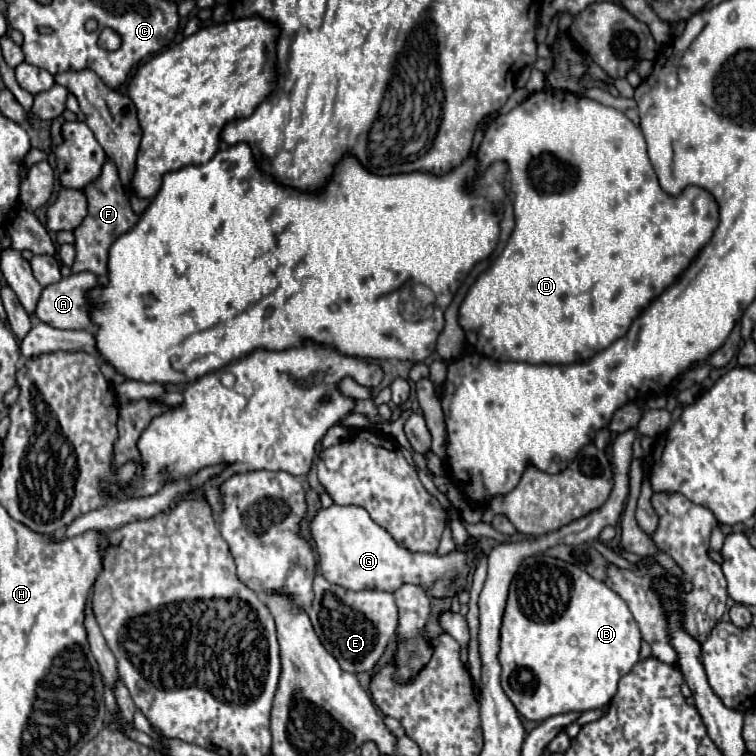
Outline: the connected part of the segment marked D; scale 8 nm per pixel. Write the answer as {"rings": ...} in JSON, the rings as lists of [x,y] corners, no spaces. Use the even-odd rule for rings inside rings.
{"rings":[[[553,89],[553,91],[539,91],[531,93],[523,103],[519,103],[515,109],[511,109],[505,115],[499,115],[493,119],[493,123],[487,127],[485,137],[476,152],[477,172],[482,175],[491,163],[505,161],[509,167],[511,177],[511,191],[515,193],[515,229],[503,249],[503,253],[497,257],[497,261],[479,275],[479,279],[469,289],[465,301],[459,309],[459,325],[465,331],[467,343],[481,355],[497,361],[525,361],[525,363],[549,363],[549,365],[567,365],[577,361],[587,361],[595,353],[609,347],[615,339],[623,337],[631,325],[631,321],[649,305],[657,295],[661,295],[671,283],[679,279],[679,275],[689,267],[689,263],[695,259],[695,255],[709,243],[717,221],[717,203],[713,197],[699,187],[687,187],[679,197],[667,195],[657,181],[657,175],[651,167],[651,161],[647,157],[647,143],[639,127],[635,127],[625,113],[619,113],[613,107],[605,107],[597,101],[591,101],[583,95]]]}

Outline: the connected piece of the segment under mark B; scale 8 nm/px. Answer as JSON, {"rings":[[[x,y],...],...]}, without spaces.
{"rings":[[[541,555],[527,575],[511,581],[509,599],[501,625],[499,663],[503,667],[501,687],[519,715],[529,721],[545,721],[559,713],[589,711],[607,705],[617,693],[617,683],[639,661],[641,633],[625,601],[603,581],[595,581],[579,567]]]}

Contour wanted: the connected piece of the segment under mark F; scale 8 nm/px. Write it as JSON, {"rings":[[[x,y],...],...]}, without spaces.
{"rings":[[[111,159],[105,161],[101,175],[93,183],[85,185],[83,193],[87,197],[87,217],[73,231],[77,257],[75,257],[75,263],[73,263],[71,271],[73,273],[89,271],[89,273],[97,275],[99,279],[105,279],[107,277],[107,251],[109,251],[111,243],[119,235],[123,235],[125,231],[129,231],[139,221],[139,217],[131,211],[129,195],[127,195],[123,183],[121,183],[119,171],[117,171],[117,167],[115,167],[115,163]]]}

